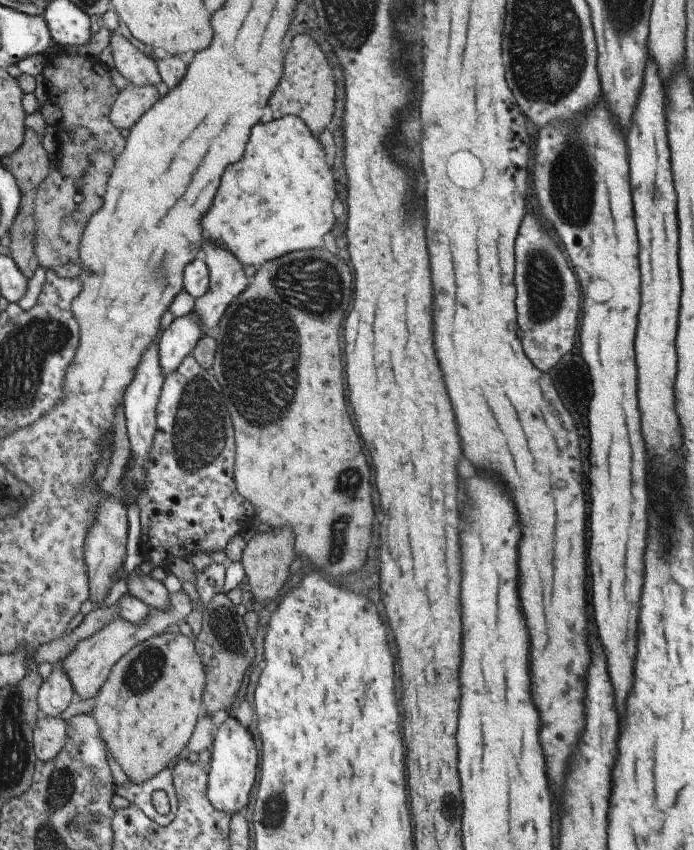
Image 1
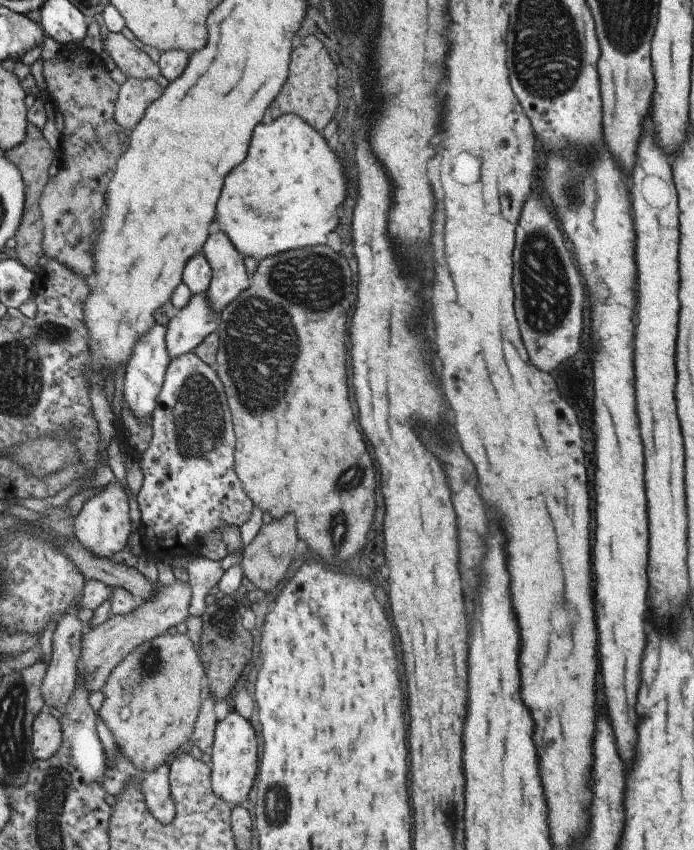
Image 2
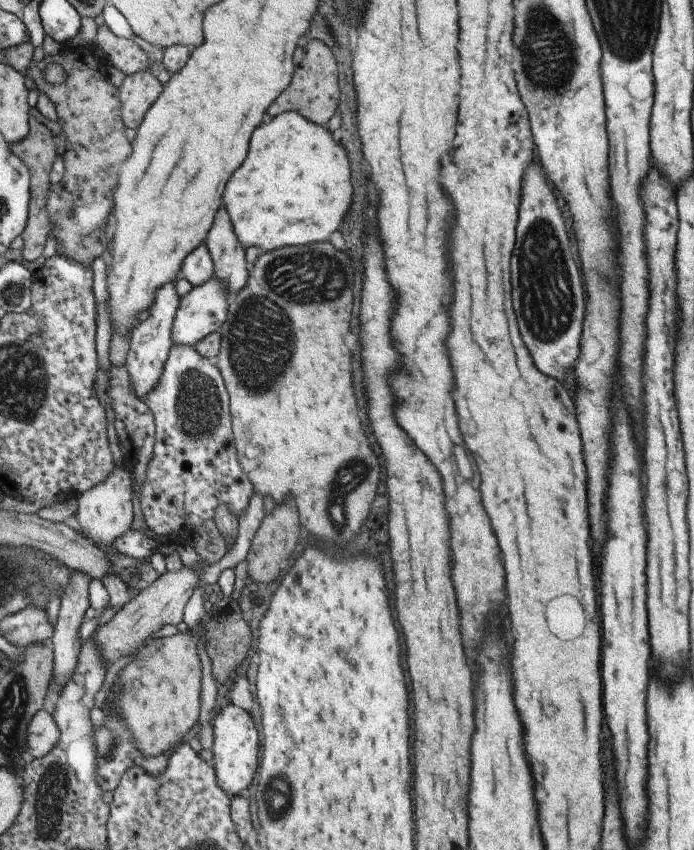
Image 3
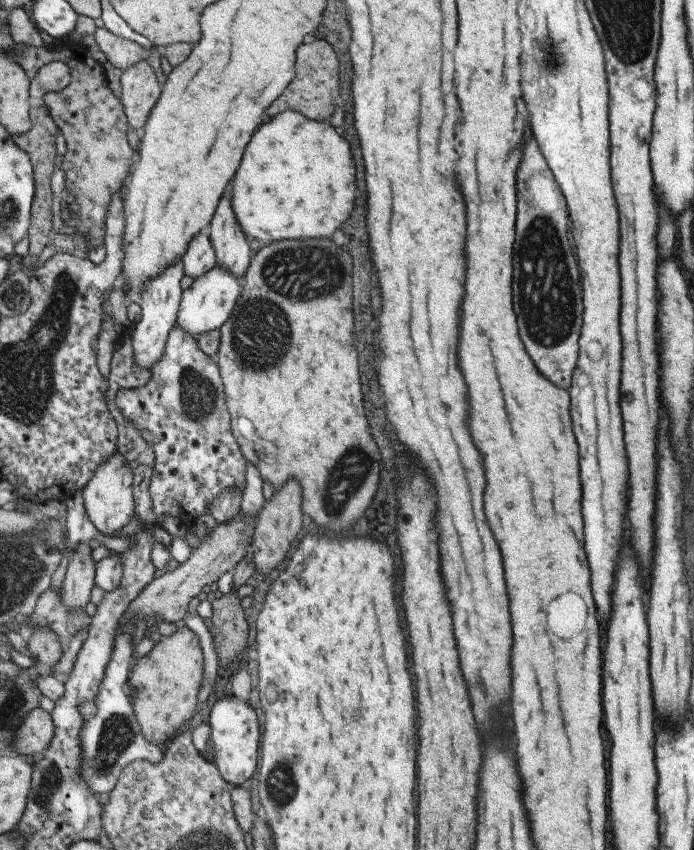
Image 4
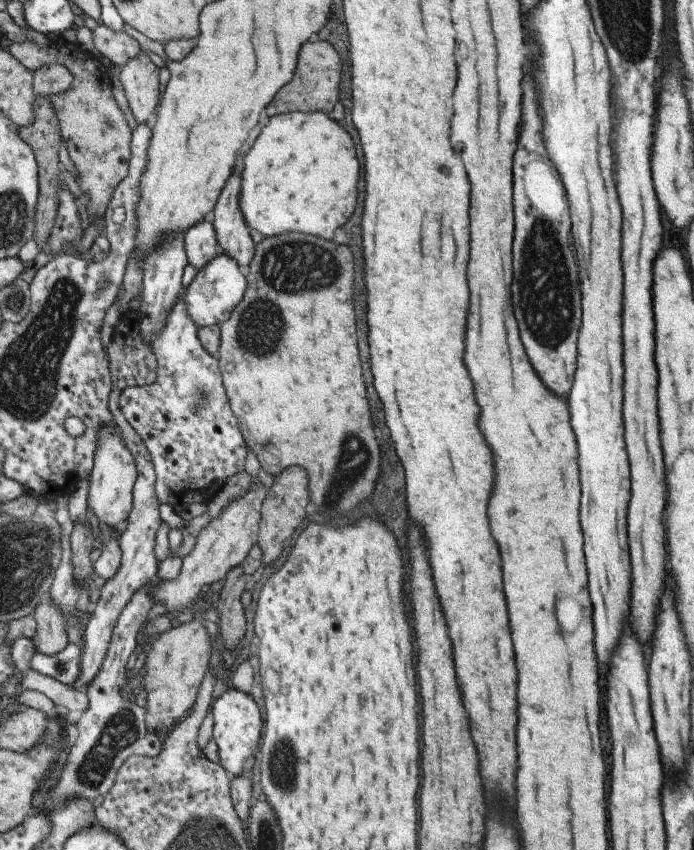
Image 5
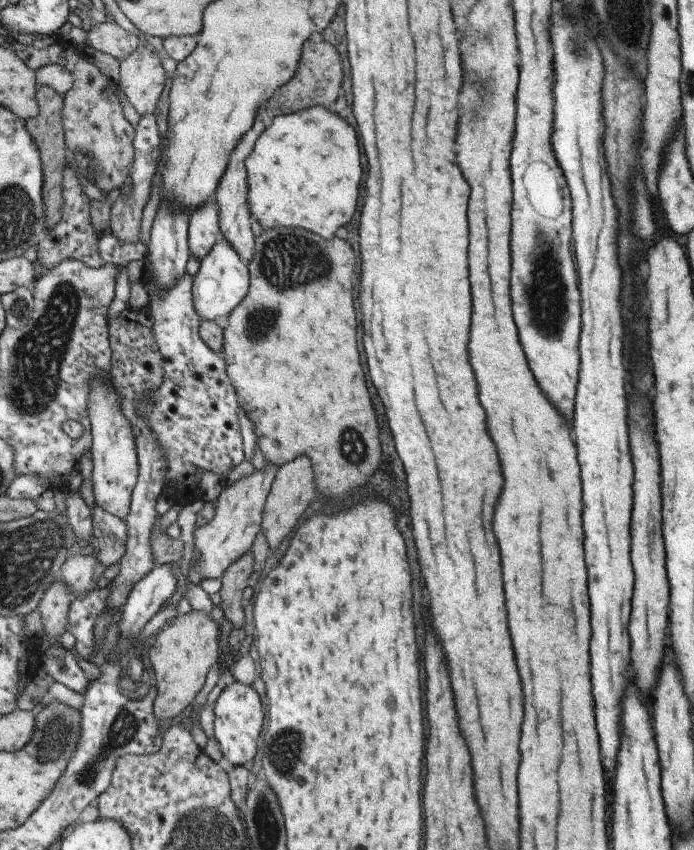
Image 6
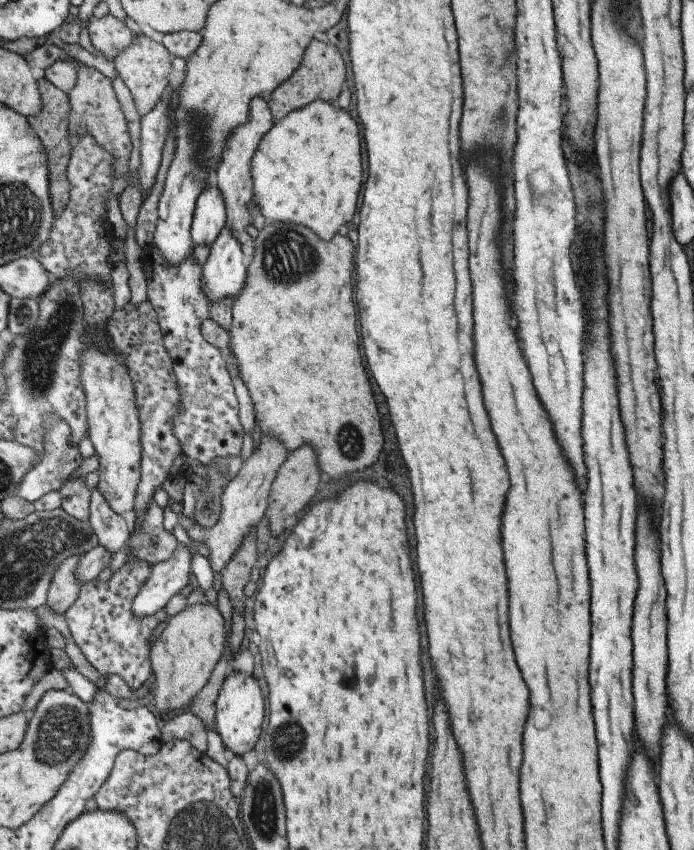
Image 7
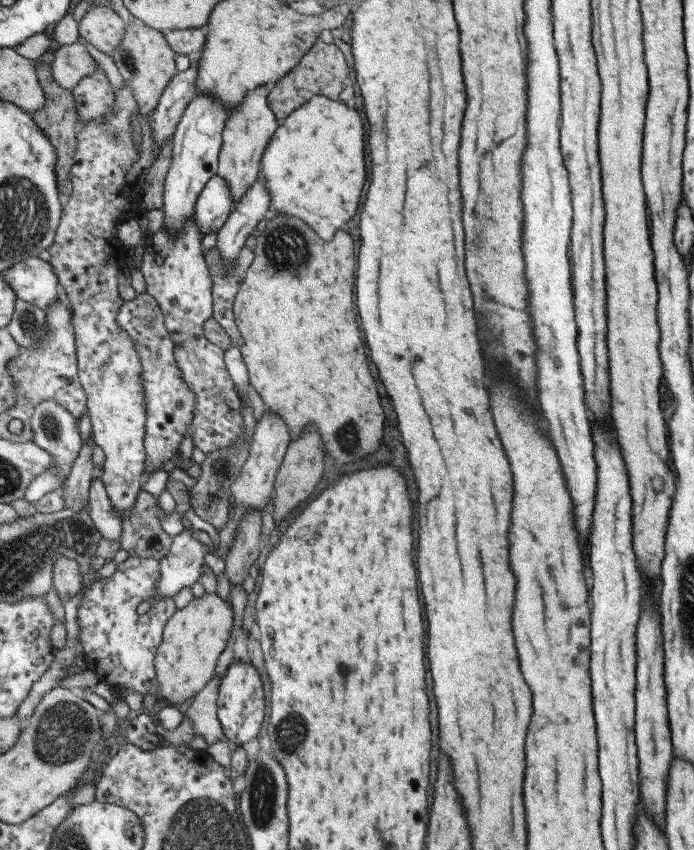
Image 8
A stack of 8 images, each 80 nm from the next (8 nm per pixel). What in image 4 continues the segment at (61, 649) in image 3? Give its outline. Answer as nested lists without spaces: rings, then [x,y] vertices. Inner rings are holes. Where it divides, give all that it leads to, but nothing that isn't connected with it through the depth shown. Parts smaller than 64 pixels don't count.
[[[88,542],[71,551],[66,577],[62,582],[62,596],[69,610],[84,610],[96,585],[96,563]]]

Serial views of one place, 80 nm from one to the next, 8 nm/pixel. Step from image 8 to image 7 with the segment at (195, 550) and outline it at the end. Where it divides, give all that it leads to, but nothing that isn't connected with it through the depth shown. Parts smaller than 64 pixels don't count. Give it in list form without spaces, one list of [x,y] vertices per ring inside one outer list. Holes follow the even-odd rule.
[[[179,543],[175,554],[154,566],[154,571],[137,599],[134,600],[134,611],[141,618],[154,615],[166,608],[175,594],[179,594],[191,582],[191,564],[193,552],[189,546]]]

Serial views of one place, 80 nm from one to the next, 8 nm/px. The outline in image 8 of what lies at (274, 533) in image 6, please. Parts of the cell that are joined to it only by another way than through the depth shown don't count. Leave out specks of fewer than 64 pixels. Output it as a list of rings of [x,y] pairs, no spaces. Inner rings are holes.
[[[303,427],[302,431],[286,445],[286,451],[279,465],[271,494],[273,498],[272,517],[276,526],[287,517],[293,508],[303,504],[309,498],[309,494],[315,490],[315,486],[323,474],[323,454],[325,452],[321,442],[317,427]]]

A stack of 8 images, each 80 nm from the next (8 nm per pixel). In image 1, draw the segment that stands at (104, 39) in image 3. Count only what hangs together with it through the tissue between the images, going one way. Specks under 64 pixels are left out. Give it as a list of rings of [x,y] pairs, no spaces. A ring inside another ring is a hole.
[[[114,32],[110,40],[115,67],[128,84],[155,86],[162,82],[158,64],[154,58],[133,46],[125,36]]]

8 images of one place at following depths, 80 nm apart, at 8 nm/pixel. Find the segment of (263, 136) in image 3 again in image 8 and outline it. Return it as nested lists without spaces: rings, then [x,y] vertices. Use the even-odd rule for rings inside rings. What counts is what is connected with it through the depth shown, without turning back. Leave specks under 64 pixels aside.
[[[323,95],[312,96],[279,122],[261,155],[259,179],[265,183],[270,196],[270,215],[294,216],[307,224],[319,238],[331,240],[335,230],[347,224],[357,212],[365,182],[363,156],[363,122],[359,114],[339,100],[331,102]]]

